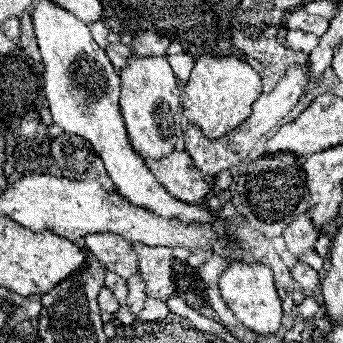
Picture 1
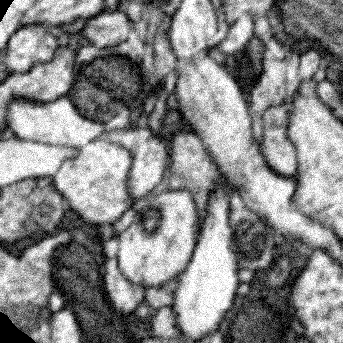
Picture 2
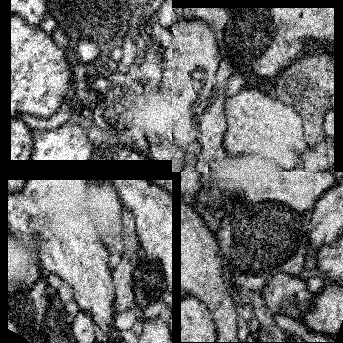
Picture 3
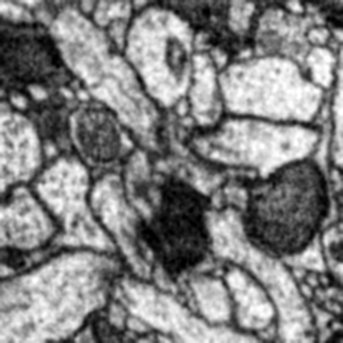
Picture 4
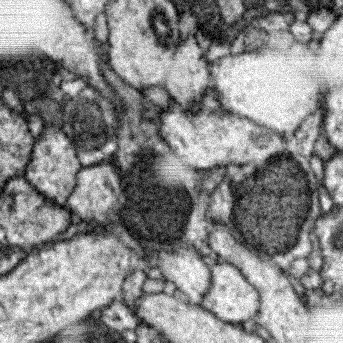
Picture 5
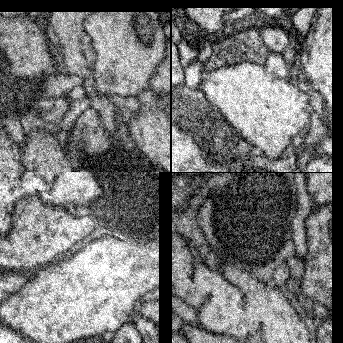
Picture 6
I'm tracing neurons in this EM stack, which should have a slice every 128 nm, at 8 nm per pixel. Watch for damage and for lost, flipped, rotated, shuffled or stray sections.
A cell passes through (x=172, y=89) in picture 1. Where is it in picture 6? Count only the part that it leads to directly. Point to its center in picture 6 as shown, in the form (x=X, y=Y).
(x=128, y=35)

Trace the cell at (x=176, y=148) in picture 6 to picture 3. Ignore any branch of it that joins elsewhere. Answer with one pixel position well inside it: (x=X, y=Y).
(x=271, y=173)

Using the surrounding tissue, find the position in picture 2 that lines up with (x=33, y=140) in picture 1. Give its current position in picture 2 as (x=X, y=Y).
(x=274, y=273)

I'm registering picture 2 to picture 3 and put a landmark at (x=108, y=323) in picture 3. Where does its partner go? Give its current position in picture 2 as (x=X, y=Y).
(x=293, y=48)

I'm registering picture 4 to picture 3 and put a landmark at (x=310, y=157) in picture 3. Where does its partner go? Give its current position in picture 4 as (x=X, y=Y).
(x=315, y=95)

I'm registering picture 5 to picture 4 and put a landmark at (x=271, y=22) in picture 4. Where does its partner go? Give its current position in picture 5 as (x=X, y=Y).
(x=257, y=16)

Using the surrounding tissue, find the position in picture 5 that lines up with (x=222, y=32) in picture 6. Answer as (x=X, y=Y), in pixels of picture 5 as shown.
(x=244, y=22)

